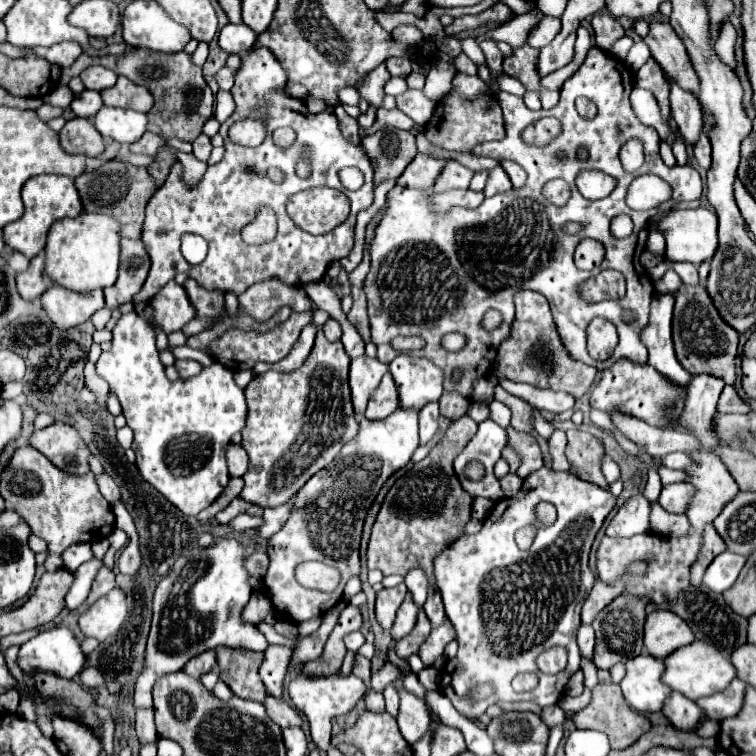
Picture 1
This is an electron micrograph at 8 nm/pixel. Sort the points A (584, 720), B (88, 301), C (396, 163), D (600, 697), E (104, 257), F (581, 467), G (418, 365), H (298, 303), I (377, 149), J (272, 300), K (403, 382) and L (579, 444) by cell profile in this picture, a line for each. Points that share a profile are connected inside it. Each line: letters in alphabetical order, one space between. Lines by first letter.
A D
B
C I
E
F L
G K
H J

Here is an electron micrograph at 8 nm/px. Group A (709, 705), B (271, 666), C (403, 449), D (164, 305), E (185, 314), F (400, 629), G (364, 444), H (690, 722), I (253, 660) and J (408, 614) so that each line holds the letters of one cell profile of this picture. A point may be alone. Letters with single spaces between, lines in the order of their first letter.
A
B
C G
D E
F J
H
I

